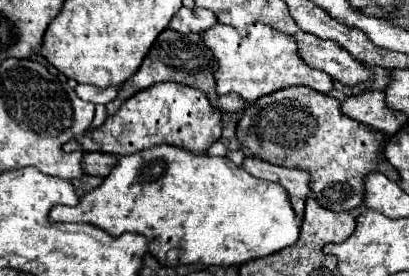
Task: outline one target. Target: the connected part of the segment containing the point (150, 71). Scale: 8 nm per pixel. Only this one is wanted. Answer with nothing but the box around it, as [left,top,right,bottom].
[105,28,243,116]

